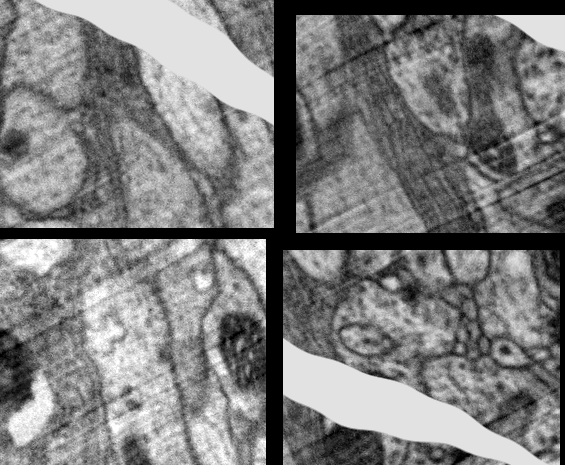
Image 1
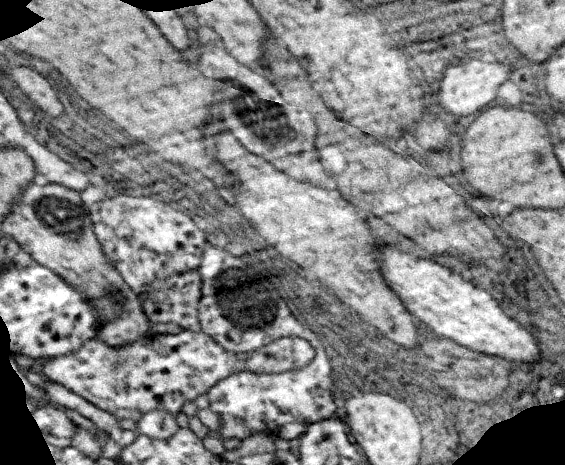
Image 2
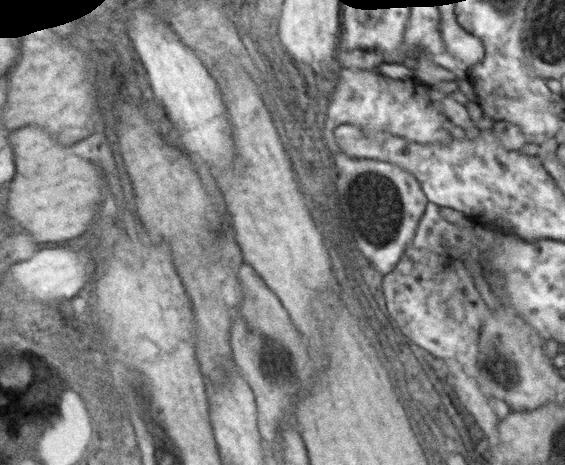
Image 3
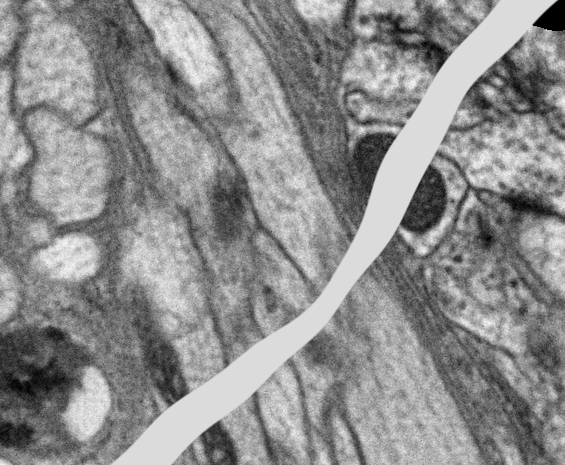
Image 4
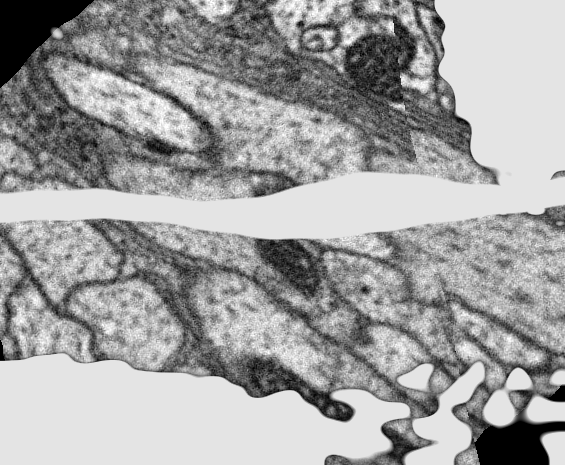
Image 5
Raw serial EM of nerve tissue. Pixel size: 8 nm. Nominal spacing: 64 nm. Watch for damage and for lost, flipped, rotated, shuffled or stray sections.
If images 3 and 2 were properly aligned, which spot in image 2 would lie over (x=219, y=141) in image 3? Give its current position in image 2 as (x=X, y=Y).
(x=413, y=287)

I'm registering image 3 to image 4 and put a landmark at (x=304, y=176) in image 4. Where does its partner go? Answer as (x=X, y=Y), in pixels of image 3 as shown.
(x=294, y=213)

